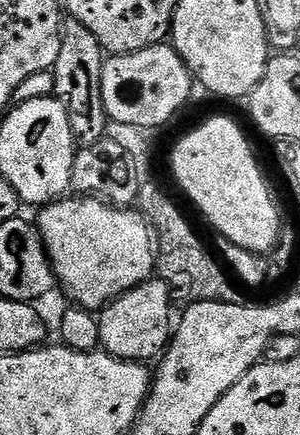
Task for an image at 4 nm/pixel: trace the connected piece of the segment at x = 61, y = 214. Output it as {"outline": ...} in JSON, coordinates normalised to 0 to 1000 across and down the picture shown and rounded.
{"outline":[[[220,451],[163,467],[123,485],[120,526],[140,545],[167,614],[180,621],[190,655],[237,685],[250,706],[327,717],[413,671],[493,646],[517,628],[520,556],[487,503],[447,478],[397,478],[323,455]]]}

